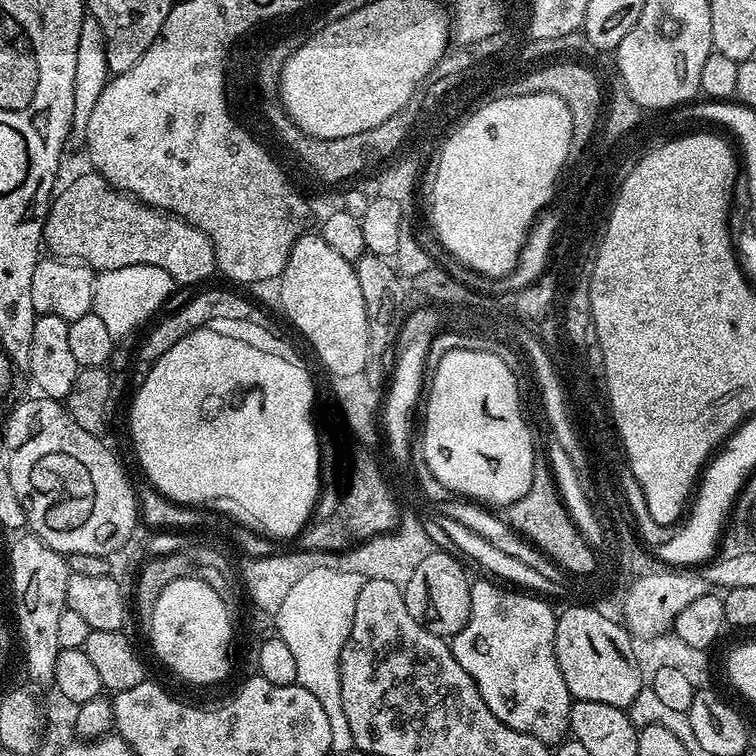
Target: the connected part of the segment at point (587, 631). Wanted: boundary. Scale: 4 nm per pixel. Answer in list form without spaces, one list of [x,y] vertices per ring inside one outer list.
[[[580,606],[568,608],[557,615],[554,650],[562,678],[566,678],[566,686],[573,700],[606,702],[606,706],[627,710],[634,698],[638,698],[641,688],[645,687],[646,676],[640,673],[636,665],[638,652],[629,640],[608,620]]]

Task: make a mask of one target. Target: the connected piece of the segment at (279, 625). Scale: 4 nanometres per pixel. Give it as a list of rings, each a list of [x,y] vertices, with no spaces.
[[[312,569],[306,574],[298,575],[289,586],[289,592],[282,598],[280,607],[274,613],[275,631],[290,646],[294,653],[294,663],[298,666],[296,683],[302,685],[326,710],[326,719],[330,722],[330,742],[332,752],[352,752],[354,745],[350,734],[350,722],[346,722],[346,710],[342,710],[342,688],[340,686],[340,655],[350,638],[350,626],[354,622],[354,606],[358,590],[362,590],[365,579],[356,573],[343,573],[334,569]]]

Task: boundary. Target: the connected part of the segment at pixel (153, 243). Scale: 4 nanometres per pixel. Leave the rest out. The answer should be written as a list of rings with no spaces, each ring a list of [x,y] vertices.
[[[87,170],[87,171],[88,172],[82,173],[81,176],[74,177],[73,180],[70,181],[69,184],[66,185],[64,189],[62,189],[63,187],[61,187],[59,189],[59,191],[57,191],[55,193],[55,196],[54,196],[52,203],[49,204],[49,206],[48,206],[48,217],[46,217],[44,219],[44,238],[43,238],[42,244],[43,244],[43,247],[45,249],[47,249],[47,251],[48,251],[48,248],[50,251],[52,251],[49,253],[51,253],[51,255],[53,257],[63,258],[66,260],[71,260],[73,262],[79,262],[81,264],[87,264],[89,268],[95,270],[97,273],[105,272],[106,270],[122,270],[122,266],[158,266],[162,270],[166,270],[166,274],[170,274],[170,278],[177,285],[180,285],[180,284],[200,284],[200,283],[201,283],[200,285],[203,285],[205,282],[208,282],[208,281],[203,282],[203,280],[210,279],[211,276],[214,274],[217,275],[218,269],[216,267],[216,255],[214,254],[214,248],[212,246],[212,243],[210,242],[210,240],[208,238],[206,238],[206,234],[202,230],[198,230],[192,224],[187,224],[187,222],[185,220],[180,219],[180,217],[178,217],[178,216],[172,216],[169,212],[161,212],[159,208],[151,208],[151,206],[149,206],[149,204],[142,203],[141,200],[137,200],[135,196],[133,196],[127,192],[119,192],[117,190],[117,188],[112,187],[112,184],[110,182],[106,182],[106,178],[102,178],[94,170]]]

